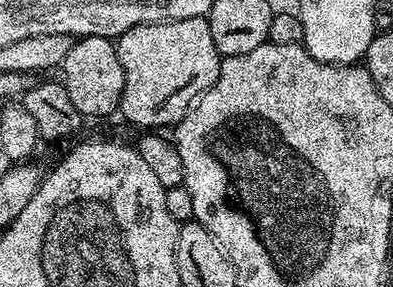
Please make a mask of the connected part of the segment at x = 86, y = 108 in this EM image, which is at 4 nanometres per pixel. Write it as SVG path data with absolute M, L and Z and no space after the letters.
M84 35L74 39L68 57L64 57L60 68L60 82L66 87L73 105L82 117L88 115L110 115L119 110L124 93L124 65L120 65L115 40Z

